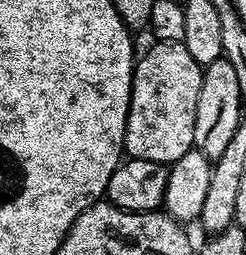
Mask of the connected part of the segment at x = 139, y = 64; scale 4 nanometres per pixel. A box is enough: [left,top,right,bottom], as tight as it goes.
[124,42,204,165]

